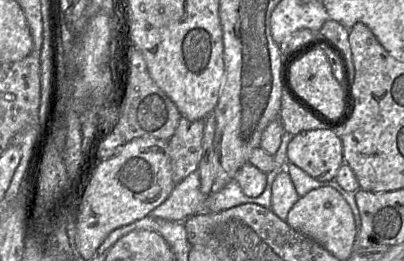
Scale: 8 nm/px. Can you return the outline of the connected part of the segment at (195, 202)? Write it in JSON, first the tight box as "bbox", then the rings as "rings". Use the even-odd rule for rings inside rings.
{"bbox":[149,134,292,222],"rings":[[[283,134],[281,144],[277,152],[273,155],[274,168],[270,172],[266,173],[266,187],[260,196],[255,198],[246,196],[241,187],[235,181],[229,182],[223,189],[216,193],[204,195],[200,191],[200,176],[197,169],[188,177],[184,178],[179,184],[175,185],[169,197],[161,205],[155,208],[149,215],[169,221],[184,222],[188,218],[197,214],[220,212],[247,203],[258,204],[267,209],[271,209],[272,184],[278,173],[284,170],[286,164],[288,163],[287,147],[291,141],[291,138],[292,137],[290,134]]]}

